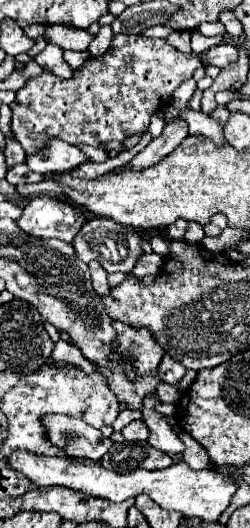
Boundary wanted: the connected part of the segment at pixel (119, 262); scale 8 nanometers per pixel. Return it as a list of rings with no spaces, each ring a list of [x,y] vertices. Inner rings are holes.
[[[91,217],[77,233],[73,247],[77,249],[77,255],[81,261],[91,263],[99,261],[101,267],[107,273],[131,273],[137,259],[141,257],[141,235],[135,229],[129,229],[125,225],[117,225],[117,221],[105,219],[105,217]]]

